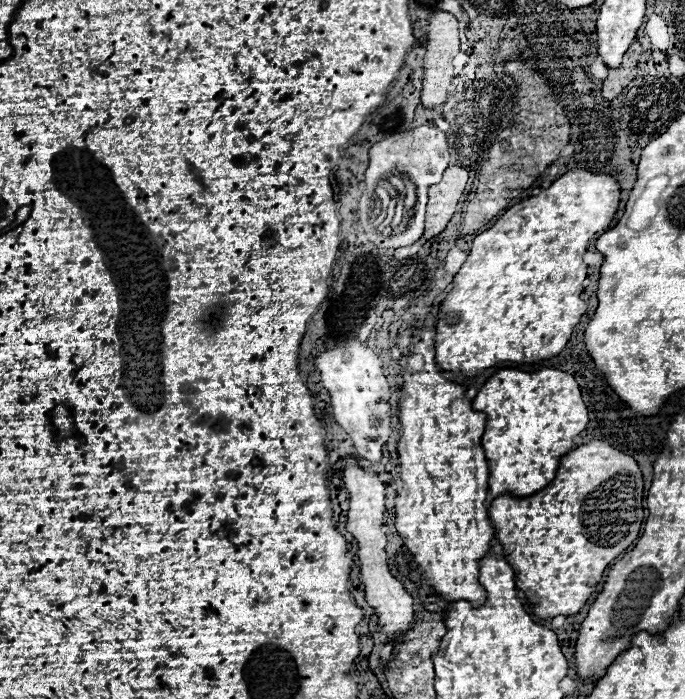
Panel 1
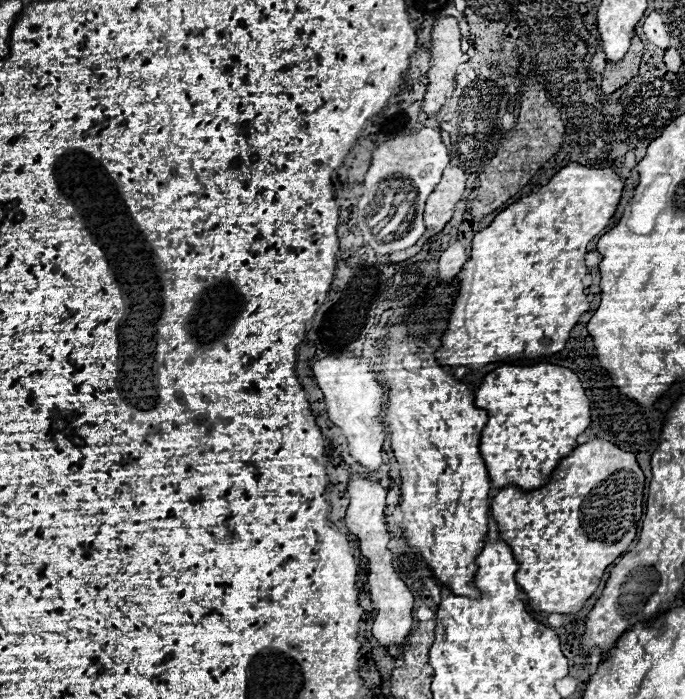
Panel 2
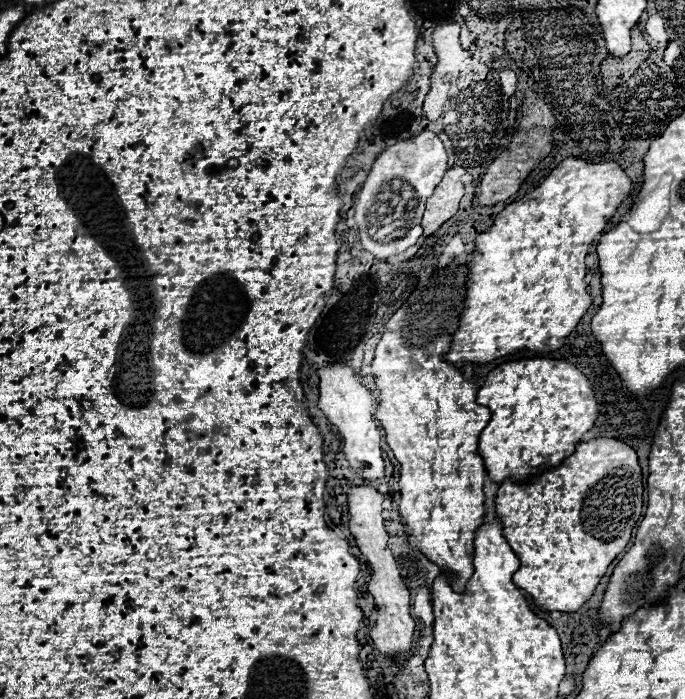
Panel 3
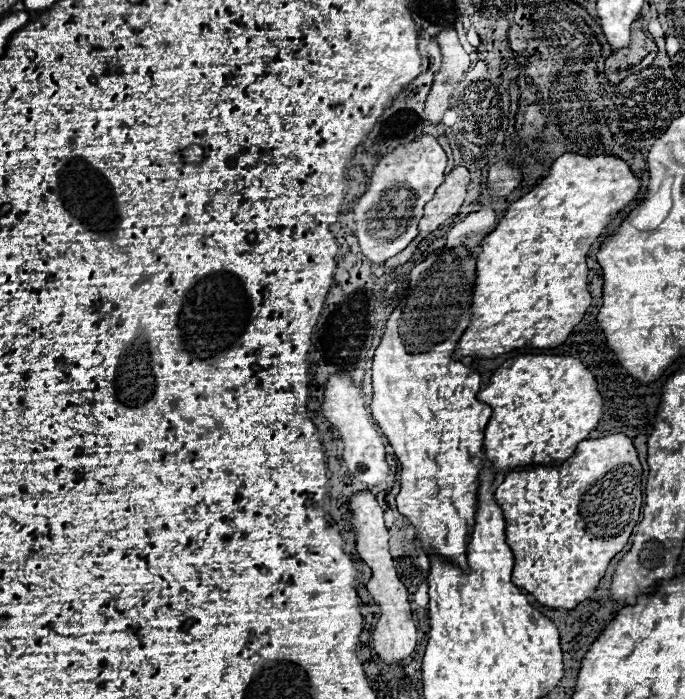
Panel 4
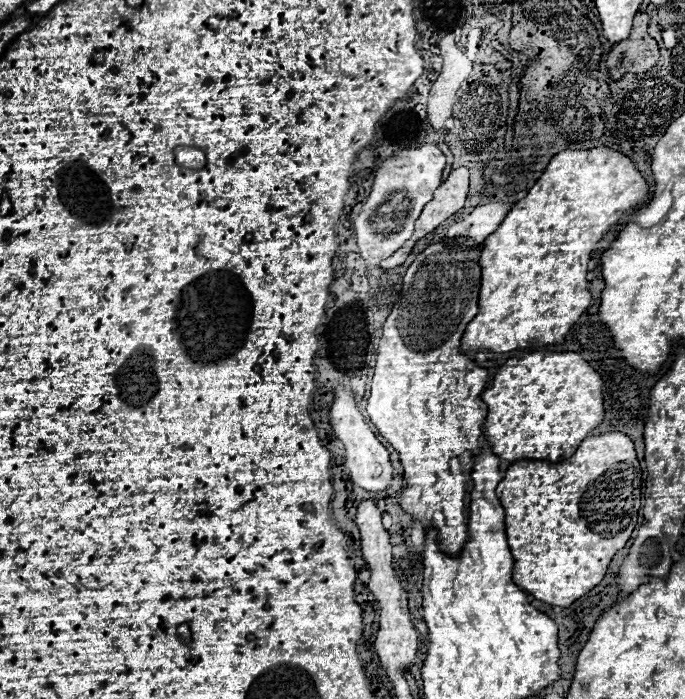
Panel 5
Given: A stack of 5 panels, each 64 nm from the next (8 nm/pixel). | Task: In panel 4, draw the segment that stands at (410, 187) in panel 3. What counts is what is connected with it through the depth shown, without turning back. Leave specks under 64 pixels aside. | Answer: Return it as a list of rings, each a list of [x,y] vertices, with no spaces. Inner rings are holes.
[[[424,134],[422,138],[400,144],[392,152],[384,154],[366,186],[366,192],[360,196],[356,214],[356,236],[360,240],[362,254],[372,262],[386,262],[394,254],[402,252],[416,236],[418,222],[426,202],[434,196],[434,190],[444,182],[446,152],[434,136]],[[390,218],[392,222],[382,222]]]

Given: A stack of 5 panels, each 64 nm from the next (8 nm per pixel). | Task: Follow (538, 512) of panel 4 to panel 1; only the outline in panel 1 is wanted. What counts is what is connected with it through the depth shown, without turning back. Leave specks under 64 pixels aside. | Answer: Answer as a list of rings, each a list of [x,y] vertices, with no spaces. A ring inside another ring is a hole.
[[[590,440],[588,444],[582,444],[562,456],[556,478],[544,490],[520,500],[500,496],[492,502],[488,518],[496,530],[498,542],[502,544],[506,562],[514,570],[516,588],[534,590],[542,600],[540,606],[534,608],[538,618],[550,620],[554,616],[572,616],[582,610],[594,592],[594,586],[600,582],[606,566],[638,536],[644,520],[642,490],[642,474],[630,456],[618,452],[614,446],[602,440]]]

